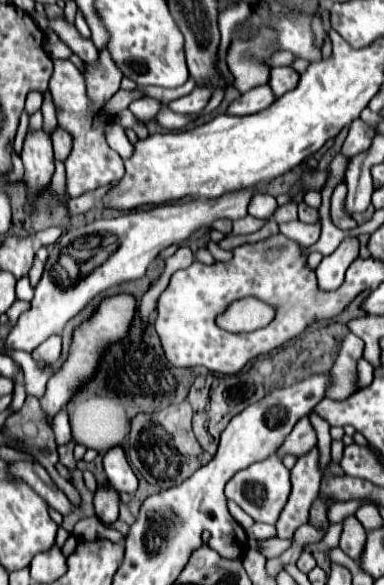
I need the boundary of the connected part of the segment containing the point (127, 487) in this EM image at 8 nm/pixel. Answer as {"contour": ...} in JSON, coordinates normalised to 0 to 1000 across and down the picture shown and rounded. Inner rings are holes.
{"contour":[[[289,766],[273,783],[268,783],[268,797],[273,797],[273,810],[284,827],[315,844],[352,844],[357,838],[357,814],[346,810],[320,766]]]}

